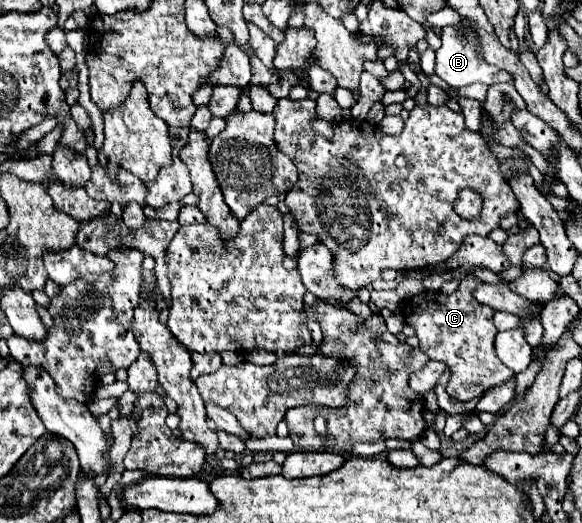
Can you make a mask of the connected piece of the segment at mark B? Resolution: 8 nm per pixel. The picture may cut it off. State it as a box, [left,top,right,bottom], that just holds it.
[435,23,511,87]

